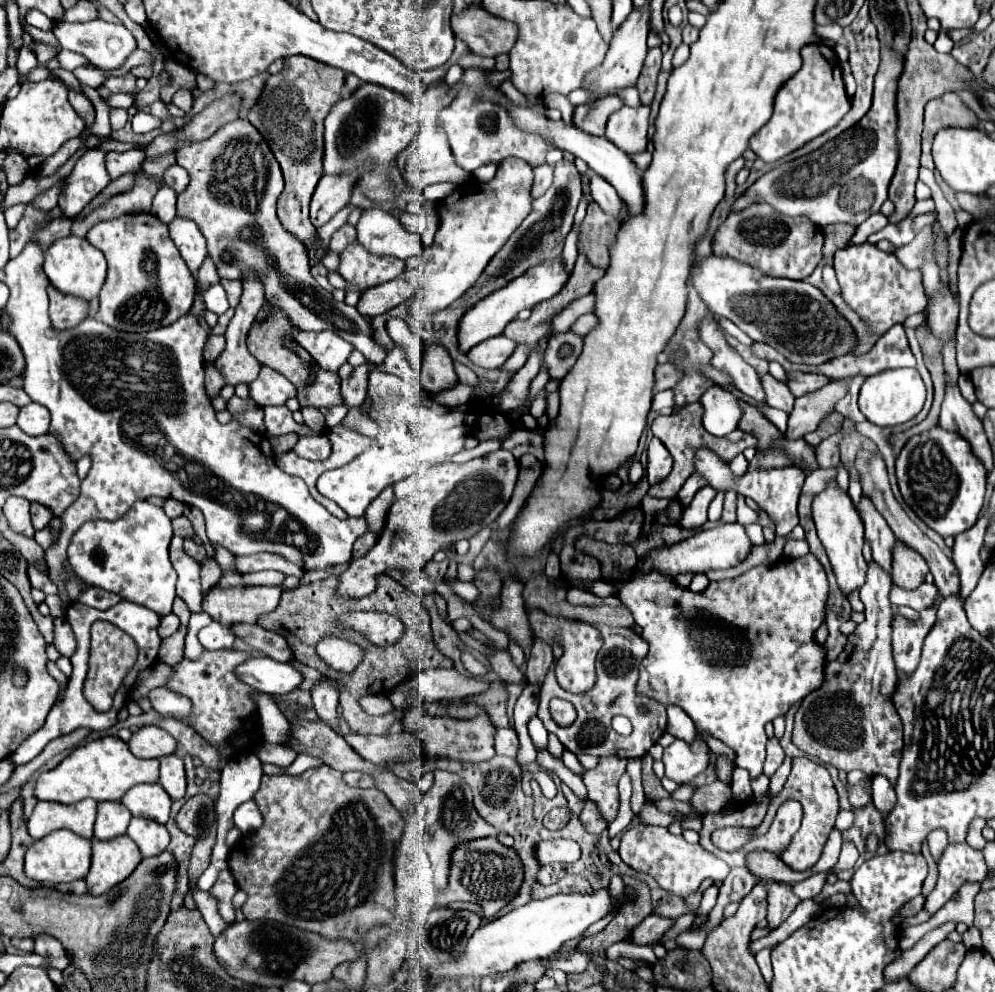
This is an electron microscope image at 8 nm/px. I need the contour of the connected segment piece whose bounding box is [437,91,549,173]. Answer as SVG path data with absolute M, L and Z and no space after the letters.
M469 91L455 97L449 107L439 111L437 119L449 139L449 147L455 157L455 163L469 173L473 173L477 167L487 163L499 165L507 157L519 157L527 161L531 167L545 163L545 155L549 147L537 135L527 135L519 131L511 123L511 117L499 105L483 103L481 99L475 99Z

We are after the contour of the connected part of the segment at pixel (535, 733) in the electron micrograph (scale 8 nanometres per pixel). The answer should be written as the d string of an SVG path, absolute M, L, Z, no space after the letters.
M533 717L529 721L529 737L533 741L535 751L545 751L547 749L547 729L543 727L543 723L539 723L537 717Z

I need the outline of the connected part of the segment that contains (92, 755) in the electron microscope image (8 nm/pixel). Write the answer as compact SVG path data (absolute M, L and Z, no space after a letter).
M101 737L77 747L69 757L65 757L55 769L41 773L35 783L35 797L39 801L75 803L79 799L91 797L95 801L119 801L125 791L139 783L153 783L159 779L157 759L135 757L127 743L119 737Z

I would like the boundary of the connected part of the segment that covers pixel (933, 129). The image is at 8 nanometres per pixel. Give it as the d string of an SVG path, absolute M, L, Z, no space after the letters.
M947 93L939 99L933 99L925 105L925 127L923 127L923 155L921 165L927 169L935 169L933 157L931 157L931 143L937 131L945 127L977 127L979 117L975 111L971 111L957 93Z

